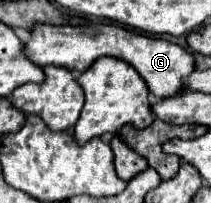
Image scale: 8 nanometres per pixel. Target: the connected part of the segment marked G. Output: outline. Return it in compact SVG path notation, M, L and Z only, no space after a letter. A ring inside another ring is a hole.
M36 24L30 30L30 40L24 42L26 58L38 66L62 66L72 72L86 72L98 58L112 56L124 60L144 78L148 92L156 98L168 98L184 90L182 78L194 70L194 58L188 50L180 48L162 38L132 32L114 24L94 24L94 26L50 26Z

